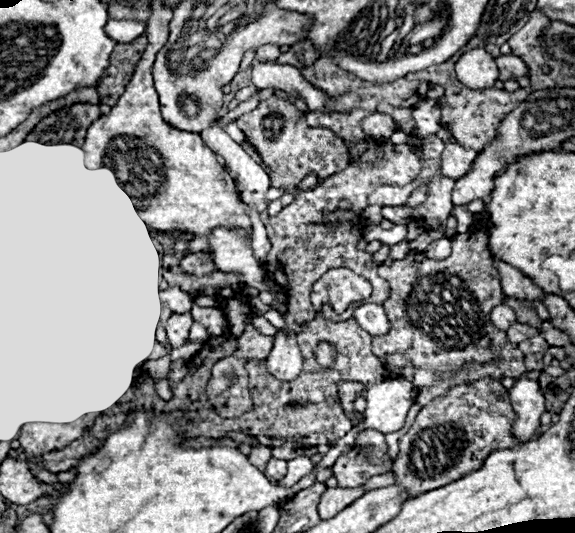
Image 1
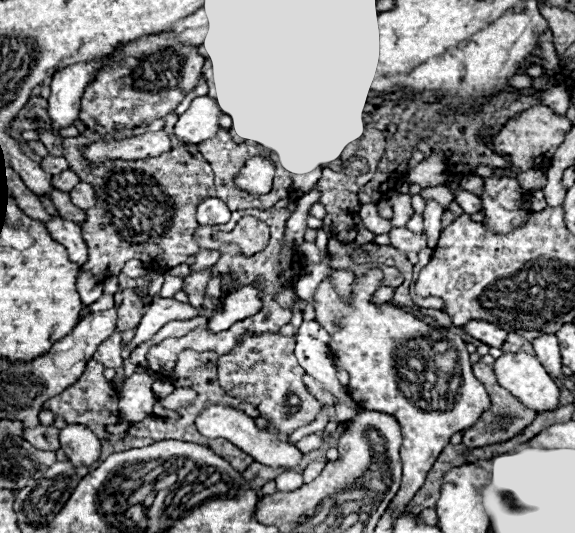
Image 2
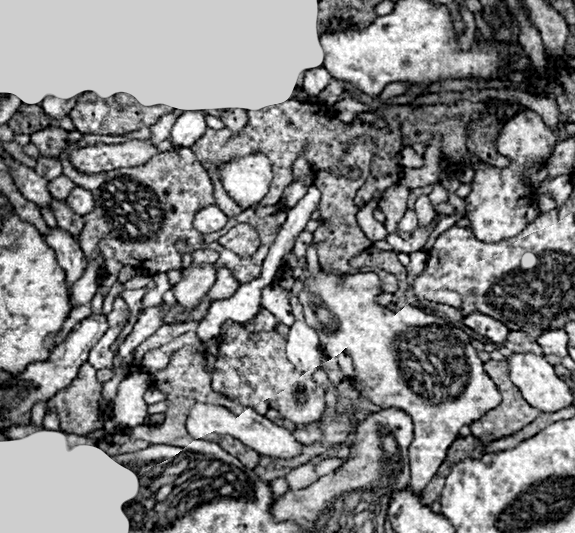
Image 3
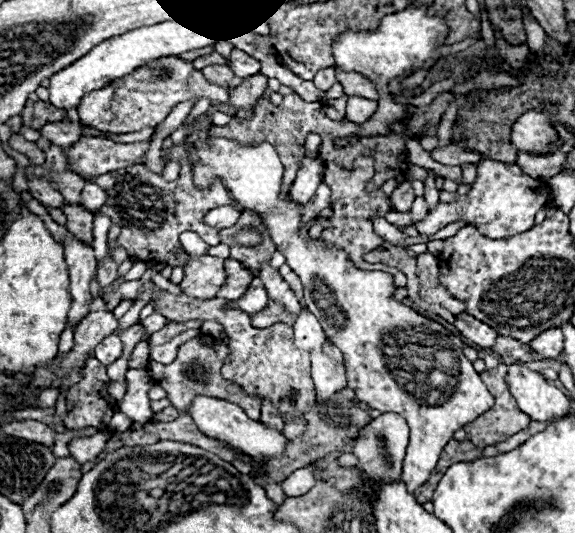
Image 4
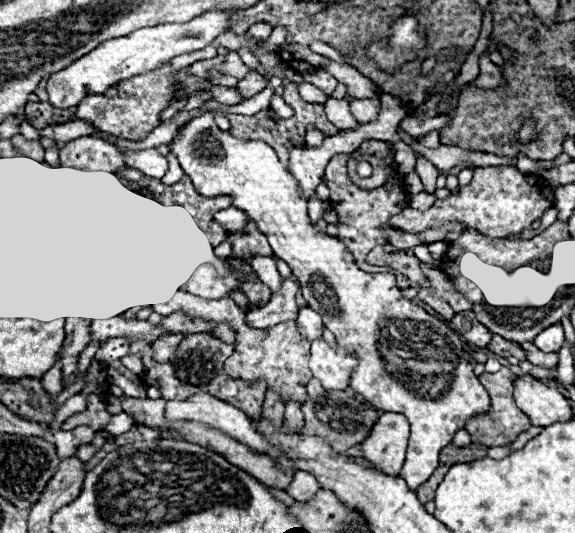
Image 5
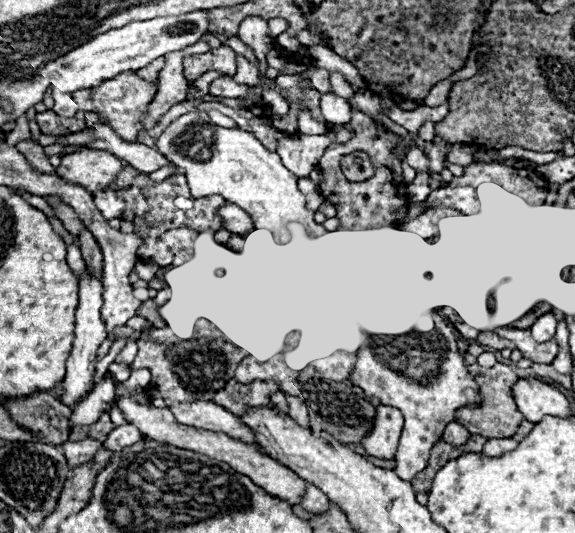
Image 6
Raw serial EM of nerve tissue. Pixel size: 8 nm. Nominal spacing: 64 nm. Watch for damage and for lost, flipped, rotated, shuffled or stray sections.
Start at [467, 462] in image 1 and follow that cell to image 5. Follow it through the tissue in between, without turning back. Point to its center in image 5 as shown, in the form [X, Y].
[132, 110]

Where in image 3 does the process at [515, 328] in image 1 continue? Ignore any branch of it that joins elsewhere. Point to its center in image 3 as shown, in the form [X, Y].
[61, 187]

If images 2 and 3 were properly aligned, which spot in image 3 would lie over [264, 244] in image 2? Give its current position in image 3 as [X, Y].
[257, 248]

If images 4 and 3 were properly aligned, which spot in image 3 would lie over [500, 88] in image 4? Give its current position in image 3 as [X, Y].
[493, 92]

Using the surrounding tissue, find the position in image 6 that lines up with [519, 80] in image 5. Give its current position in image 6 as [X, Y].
[512, 72]

